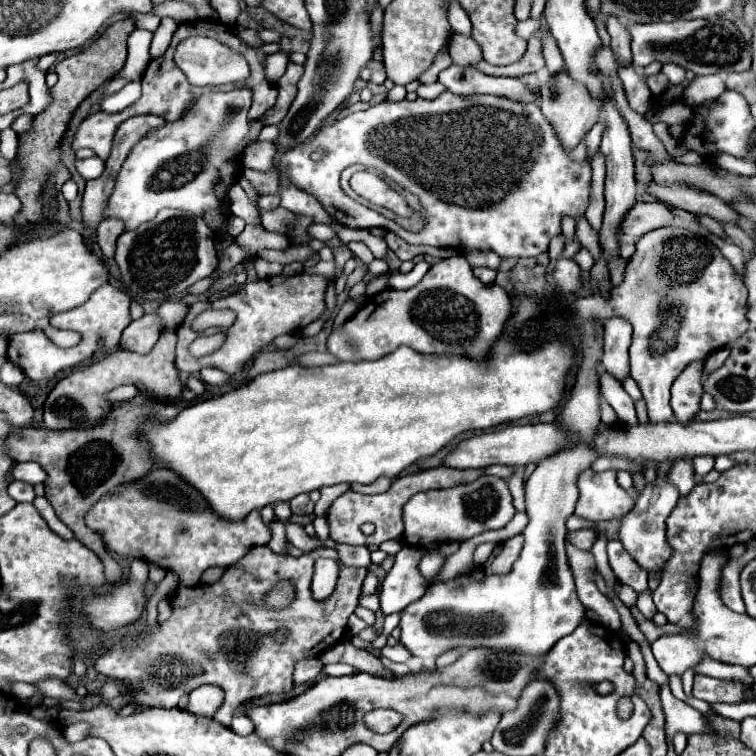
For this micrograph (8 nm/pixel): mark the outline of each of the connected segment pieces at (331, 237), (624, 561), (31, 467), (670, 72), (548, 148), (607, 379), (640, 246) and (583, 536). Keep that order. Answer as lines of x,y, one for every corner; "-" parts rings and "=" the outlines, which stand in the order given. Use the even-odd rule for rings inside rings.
314,224
314,226
310,226
310,234
314,238
322,240
322,242
336,242
338,240
336,230
332,226
328,226
328,224
=
610,540
606,546
606,552
608,552
608,560
610,560
612,570
622,584
628,584
638,592
650,592
648,574
632,560
632,556
628,556
624,552
624,548
618,540
=
18,462
12,468
12,478
30,484
42,484
46,480
46,472
36,462
=
664,64
662,66
662,74
668,78
670,84
680,84
686,80
686,70
676,66
676,64
=
442,92
434,100
384,100
332,126
320,128
312,140
286,150
278,160
278,170
294,186
312,194
334,222
348,228
368,228
368,224
360,224
360,210
352,208
350,196
340,188
340,174
350,164
372,164
386,178
414,192
420,200
426,222
422,232
390,228
406,242
494,250
502,258
528,258
546,252
550,240
560,234
562,216
582,216
590,196
590,166
586,162
572,162
538,104
512,102
500,96
456,96
452,92
-
318,146
326,148
326,158
322,162
310,160
310,154
=
604,374
600,378
600,392
608,400
608,404
616,410
620,422
624,422
628,426
638,422
636,420
636,410
634,410
634,400
626,394
622,384
616,382
616,378
612,378
610,374
=
656,228
636,242
636,252
628,260
624,270
624,280
612,288
610,300
600,298
600,306
594,310
598,318
620,316
628,320
634,328
632,346
630,346
630,366
632,378
638,382
646,406
648,418
652,422
664,422
672,418
670,408
670,386
680,376
680,372
696,362
704,360
718,348
732,346
746,330
746,290
742,276
732,268
732,264
720,254
720,250
704,236
692,234
684,228
=
576,530
576,532
568,532
566,540
572,542
578,550
590,550
594,540
596,540
596,532
594,530

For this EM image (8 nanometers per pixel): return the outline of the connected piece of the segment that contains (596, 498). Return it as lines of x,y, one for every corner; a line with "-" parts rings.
584,470
578,476
578,490
580,498
576,502
576,514
594,522
622,518
634,506
634,498
618,486
614,470

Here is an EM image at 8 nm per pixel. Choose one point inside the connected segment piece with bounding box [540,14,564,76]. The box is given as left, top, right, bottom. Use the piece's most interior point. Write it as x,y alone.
554,62

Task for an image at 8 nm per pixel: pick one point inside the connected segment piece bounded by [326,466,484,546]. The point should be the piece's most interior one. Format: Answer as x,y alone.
351,510

